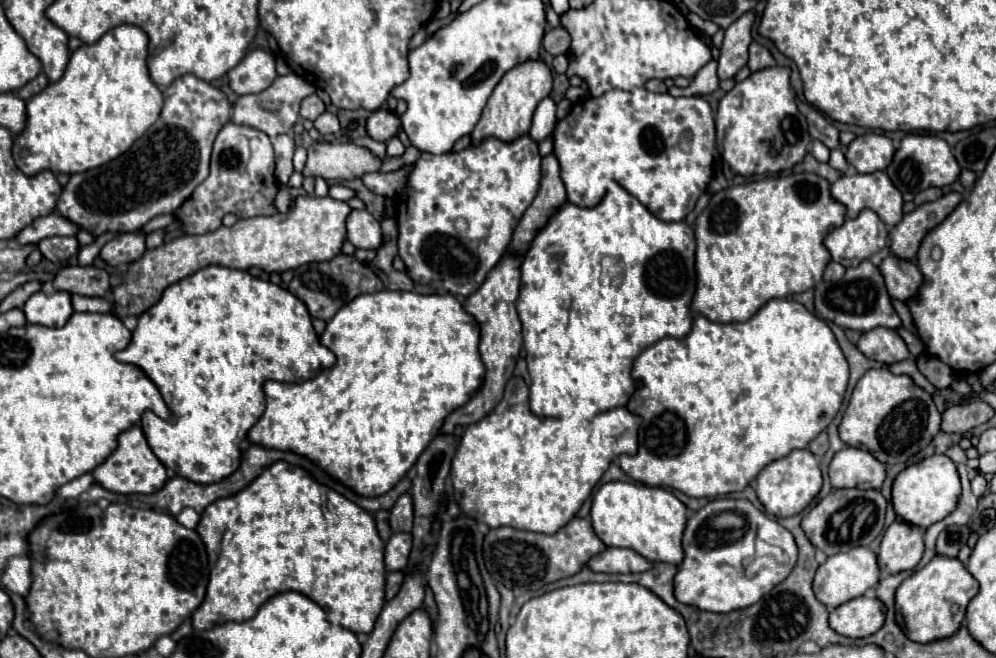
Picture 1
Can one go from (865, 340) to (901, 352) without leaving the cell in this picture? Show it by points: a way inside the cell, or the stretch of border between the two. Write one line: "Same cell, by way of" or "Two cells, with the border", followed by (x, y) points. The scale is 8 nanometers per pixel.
Same cell, by way of (880, 332), (886, 340)

